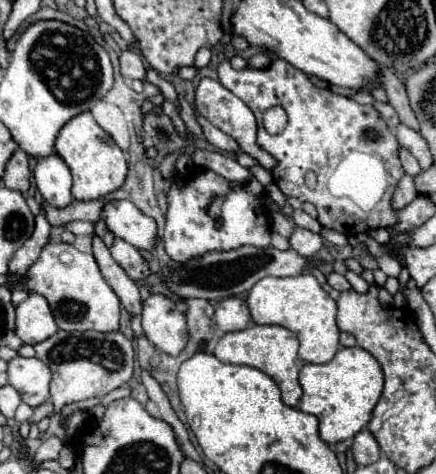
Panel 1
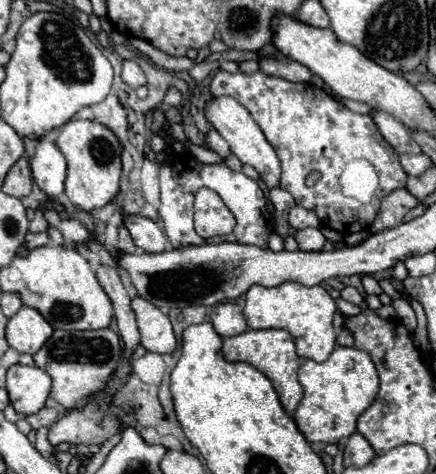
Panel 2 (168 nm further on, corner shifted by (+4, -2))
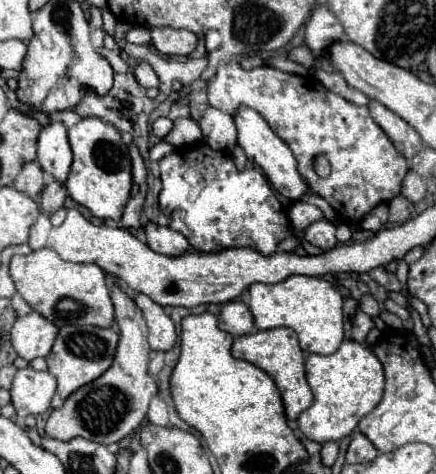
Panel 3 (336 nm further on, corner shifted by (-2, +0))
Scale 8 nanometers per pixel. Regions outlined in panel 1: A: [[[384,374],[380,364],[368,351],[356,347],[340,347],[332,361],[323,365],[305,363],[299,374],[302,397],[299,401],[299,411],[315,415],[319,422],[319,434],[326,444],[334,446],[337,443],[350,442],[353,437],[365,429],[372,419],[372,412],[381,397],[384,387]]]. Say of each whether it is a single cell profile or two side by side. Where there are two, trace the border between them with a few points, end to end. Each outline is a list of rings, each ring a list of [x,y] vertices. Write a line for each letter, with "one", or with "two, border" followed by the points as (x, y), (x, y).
A: one

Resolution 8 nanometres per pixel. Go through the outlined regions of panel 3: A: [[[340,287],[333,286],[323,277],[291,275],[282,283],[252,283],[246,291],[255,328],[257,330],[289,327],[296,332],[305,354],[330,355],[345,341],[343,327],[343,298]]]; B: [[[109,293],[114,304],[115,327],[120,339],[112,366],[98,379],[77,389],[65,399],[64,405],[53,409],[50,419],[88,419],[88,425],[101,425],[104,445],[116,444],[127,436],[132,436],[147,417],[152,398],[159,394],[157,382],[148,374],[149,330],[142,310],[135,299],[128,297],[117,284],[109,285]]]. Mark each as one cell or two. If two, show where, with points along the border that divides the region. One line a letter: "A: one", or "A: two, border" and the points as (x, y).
A: one
B: one

